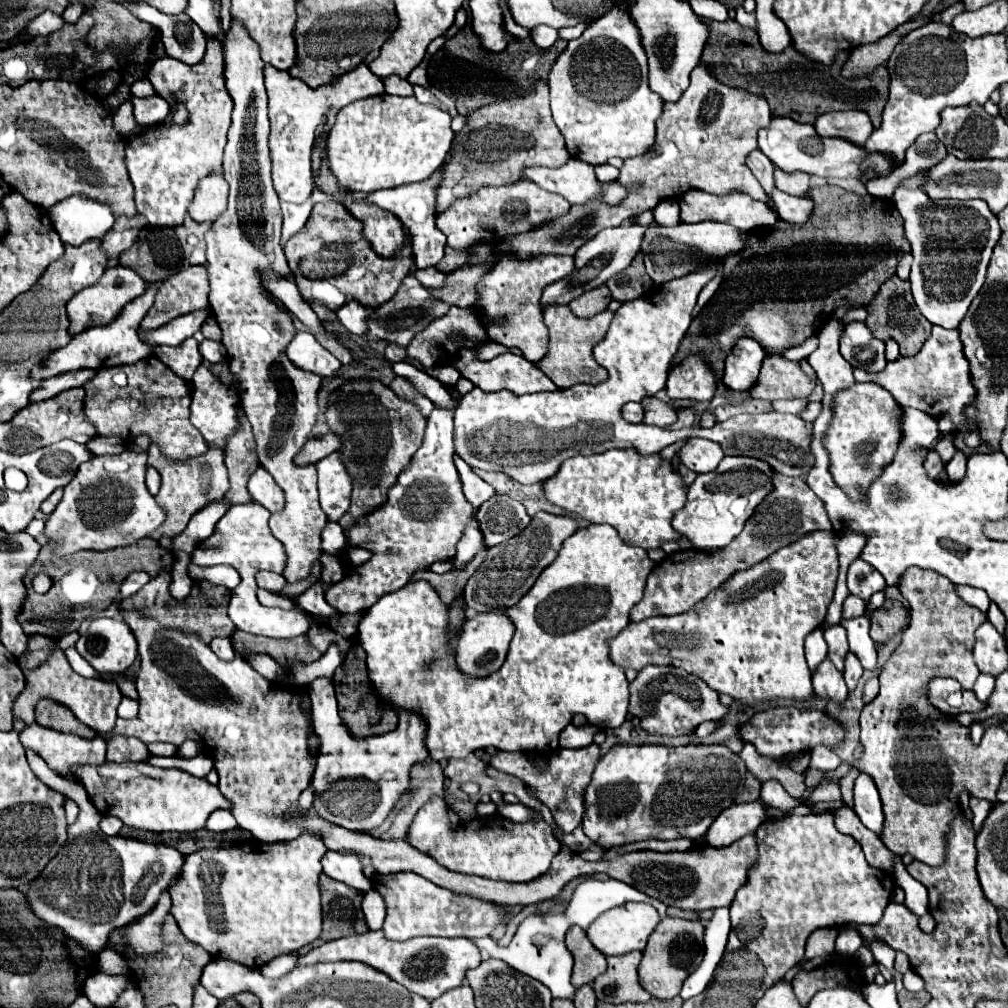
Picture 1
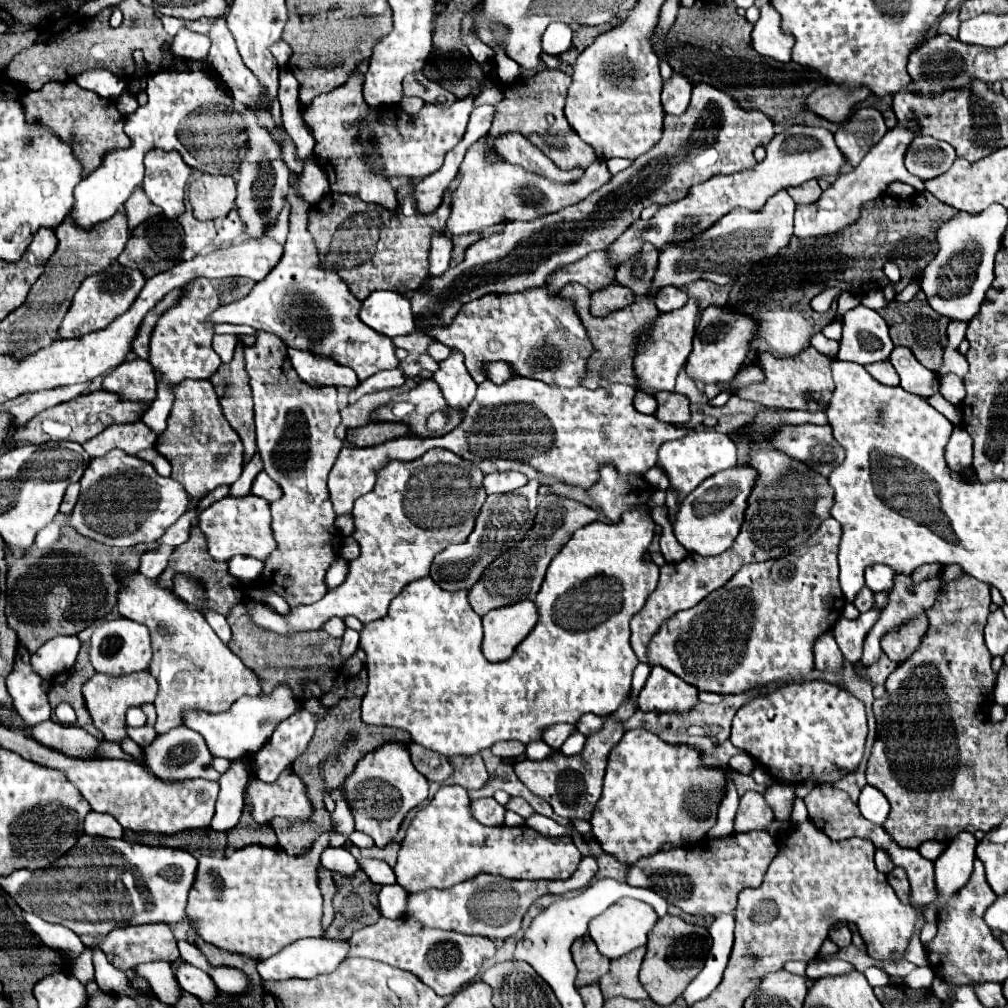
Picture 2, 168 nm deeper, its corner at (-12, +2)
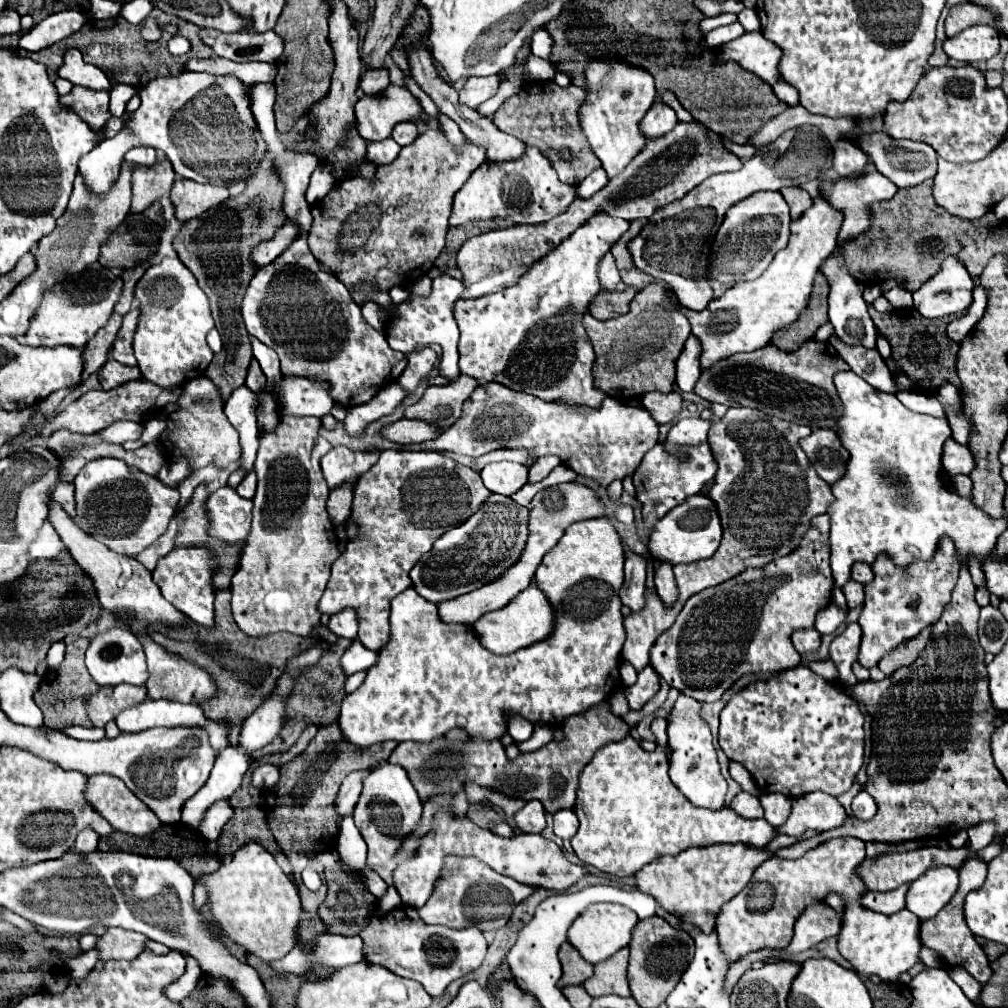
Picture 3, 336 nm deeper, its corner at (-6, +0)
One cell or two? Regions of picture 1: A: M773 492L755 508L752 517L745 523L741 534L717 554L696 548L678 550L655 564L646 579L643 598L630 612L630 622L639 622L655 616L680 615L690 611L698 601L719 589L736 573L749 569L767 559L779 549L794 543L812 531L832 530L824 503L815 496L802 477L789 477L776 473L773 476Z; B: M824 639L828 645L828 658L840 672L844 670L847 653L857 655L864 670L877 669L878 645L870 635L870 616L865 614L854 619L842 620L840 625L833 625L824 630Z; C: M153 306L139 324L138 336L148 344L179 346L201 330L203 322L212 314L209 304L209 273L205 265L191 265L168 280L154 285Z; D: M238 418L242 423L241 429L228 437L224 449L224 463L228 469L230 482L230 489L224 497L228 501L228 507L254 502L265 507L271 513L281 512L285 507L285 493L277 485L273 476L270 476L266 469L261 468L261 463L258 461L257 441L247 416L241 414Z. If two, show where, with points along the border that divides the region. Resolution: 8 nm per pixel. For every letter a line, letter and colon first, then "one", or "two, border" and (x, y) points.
A: one
B: two, border (840, 625), (845, 629), (850, 651)
C: two, border (209, 308), (200, 308), (180, 314), (155, 328), (149, 329), (143, 337)
D: two, border (260, 468), (247, 482), (247, 490), (253, 501)

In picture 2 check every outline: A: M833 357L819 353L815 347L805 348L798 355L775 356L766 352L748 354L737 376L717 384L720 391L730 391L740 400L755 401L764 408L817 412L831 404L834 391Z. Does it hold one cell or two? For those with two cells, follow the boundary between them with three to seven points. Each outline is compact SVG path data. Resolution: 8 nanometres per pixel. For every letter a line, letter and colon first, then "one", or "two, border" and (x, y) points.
A: two, border (744, 364), (754, 363), (763, 372), (764, 378), (735, 388), (731, 385), (732, 380)

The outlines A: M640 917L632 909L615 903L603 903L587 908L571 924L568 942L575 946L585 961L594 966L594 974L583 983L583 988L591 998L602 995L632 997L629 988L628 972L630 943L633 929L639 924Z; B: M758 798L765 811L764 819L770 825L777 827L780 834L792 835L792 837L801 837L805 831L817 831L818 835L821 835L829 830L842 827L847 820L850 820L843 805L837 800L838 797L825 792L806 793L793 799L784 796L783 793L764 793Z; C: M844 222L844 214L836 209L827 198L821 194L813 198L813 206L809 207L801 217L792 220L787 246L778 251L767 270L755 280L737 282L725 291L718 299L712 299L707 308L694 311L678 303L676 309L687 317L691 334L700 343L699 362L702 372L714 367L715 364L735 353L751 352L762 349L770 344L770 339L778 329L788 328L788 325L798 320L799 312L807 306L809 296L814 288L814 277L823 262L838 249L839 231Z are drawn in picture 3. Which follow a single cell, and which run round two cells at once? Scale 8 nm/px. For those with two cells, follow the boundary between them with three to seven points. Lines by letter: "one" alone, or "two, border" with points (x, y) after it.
A: two, border (628, 946), (620, 948), (613, 955), (600, 960), (594, 966)
B: two, border (792, 799), (789, 816), (778, 828)
C: one

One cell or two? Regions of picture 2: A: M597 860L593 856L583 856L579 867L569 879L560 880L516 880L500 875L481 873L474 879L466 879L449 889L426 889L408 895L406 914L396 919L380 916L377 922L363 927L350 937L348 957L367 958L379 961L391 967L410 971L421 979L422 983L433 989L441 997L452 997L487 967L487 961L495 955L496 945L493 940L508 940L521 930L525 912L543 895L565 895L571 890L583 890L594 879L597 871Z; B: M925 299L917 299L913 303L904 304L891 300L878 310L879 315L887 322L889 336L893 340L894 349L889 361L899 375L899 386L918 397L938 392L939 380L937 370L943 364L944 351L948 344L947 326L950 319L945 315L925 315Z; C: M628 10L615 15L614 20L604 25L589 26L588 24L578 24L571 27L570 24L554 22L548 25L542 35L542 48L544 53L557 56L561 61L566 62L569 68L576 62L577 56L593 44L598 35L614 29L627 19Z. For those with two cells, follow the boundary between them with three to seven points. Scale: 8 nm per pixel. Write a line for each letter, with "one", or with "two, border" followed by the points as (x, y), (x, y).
A: two, border (406, 914), (408, 913), (427, 926), (470, 934), (481, 934), (492, 940)
B: two, border (894, 346), (905, 346), (915, 358), (935, 372)
C: two, border (572, 27), (570, 47), (559, 57)

